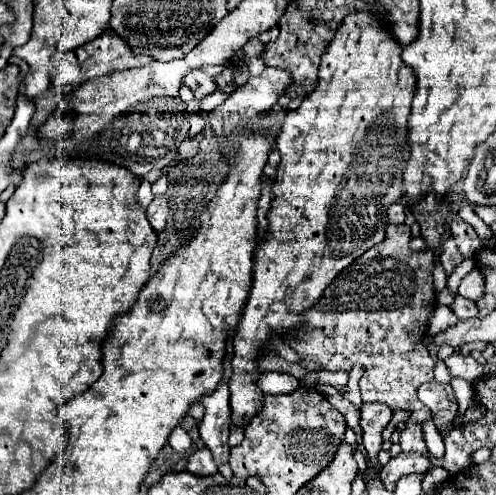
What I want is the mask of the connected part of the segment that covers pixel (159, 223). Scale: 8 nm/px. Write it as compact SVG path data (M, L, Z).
M154 196L152 204L146 208L148 222L156 232L164 232L166 220L168 220L168 200L166 196Z

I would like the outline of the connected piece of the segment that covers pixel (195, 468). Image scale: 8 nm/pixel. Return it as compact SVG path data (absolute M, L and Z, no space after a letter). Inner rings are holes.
M202 448L202 450L196 450L196 452L190 454L190 458L188 458L188 470L194 472L194 474L198 474L198 476L208 476L208 474L218 472L216 462L214 462L214 458L212 458L212 454L210 454L208 448Z

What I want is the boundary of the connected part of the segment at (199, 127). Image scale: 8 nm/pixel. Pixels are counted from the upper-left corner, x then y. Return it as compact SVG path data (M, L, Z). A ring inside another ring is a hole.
M194 112L190 114L190 130L188 130L188 136L196 136L198 132L202 132L206 126L206 120L204 120L204 114L202 112Z

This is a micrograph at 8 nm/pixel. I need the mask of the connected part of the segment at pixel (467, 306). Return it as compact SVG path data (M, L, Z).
M456 296L450 306L452 306L452 310L456 312L456 316L458 316L460 320L468 320L468 318L472 318L472 316L478 316L478 306L476 306L476 302L466 300L466 298L462 298L462 296Z

